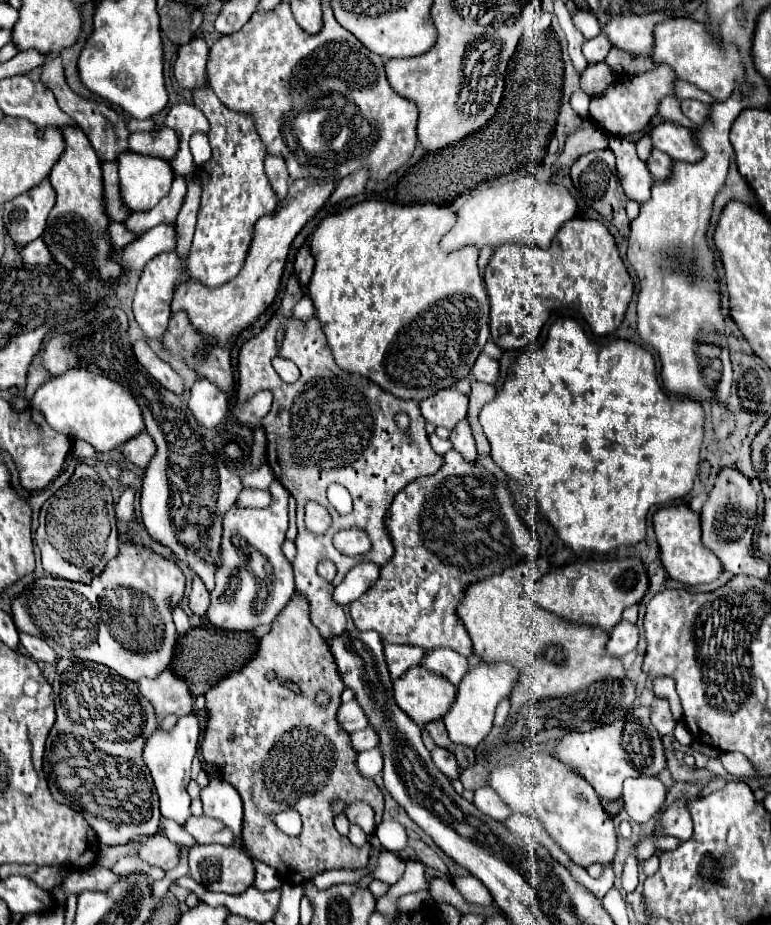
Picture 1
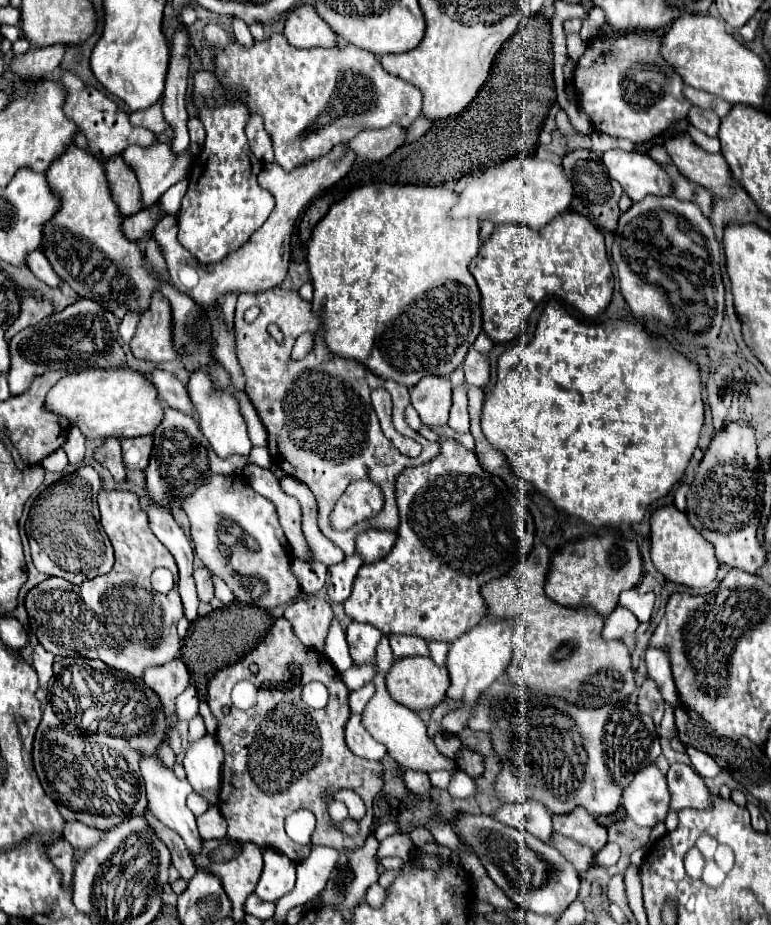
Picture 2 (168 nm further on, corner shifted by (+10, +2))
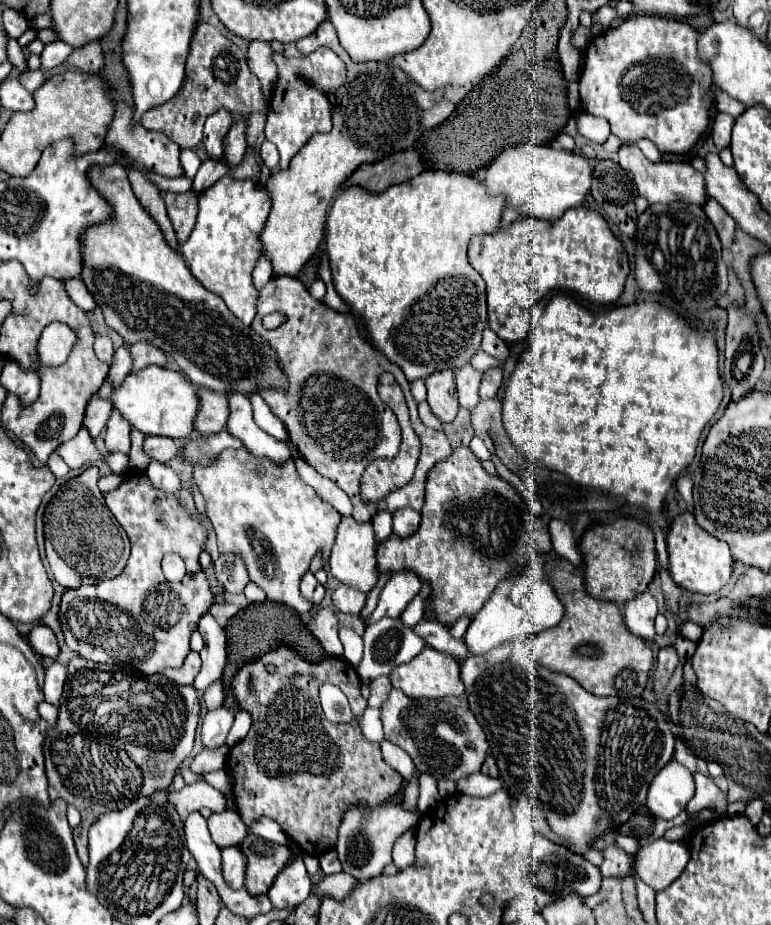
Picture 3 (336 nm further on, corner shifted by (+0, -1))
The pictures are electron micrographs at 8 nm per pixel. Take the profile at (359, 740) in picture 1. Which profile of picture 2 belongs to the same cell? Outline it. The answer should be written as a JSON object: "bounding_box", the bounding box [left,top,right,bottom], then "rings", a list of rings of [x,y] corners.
{"bounding_box":[362,634,456,771],"rings":[[[382,634],[381,640],[377,648],[377,667],[378,675],[374,679],[376,683],[376,693],[374,697],[368,701],[364,713],[362,713],[362,721],[366,723],[366,729],[370,731],[370,735],[380,741],[382,745],[386,745],[388,755],[402,767],[406,769],[414,769],[414,771],[436,771],[436,769],[446,769],[446,771],[456,771],[456,763],[452,759],[448,759],[446,755],[440,753],[438,757],[438,747],[434,745],[434,741],[428,735],[428,727],[426,723],[420,719],[420,715],[400,703],[396,703],[388,691],[386,691],[385,675],[392,666],[394,655],[389,645],[388,635]]]}

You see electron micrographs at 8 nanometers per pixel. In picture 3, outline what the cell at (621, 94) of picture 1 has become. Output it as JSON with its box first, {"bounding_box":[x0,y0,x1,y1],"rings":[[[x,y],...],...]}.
{"bounding_box":[580,16,712,152],"rings":[[[632,16],[620,26],[592,38],[586,48],[584,68],[580,74],[580,98],[584,110],[606,118],[612,134],[616,134],[622,144],[636,144],[640,138],[648,138],[660,152],[688,152],[708,128],[712,106],[712,100],[708,98],[708,90],[712,86],[710,68],[698,58],[696,40],[696,30],[684,22],[644,16]]]}

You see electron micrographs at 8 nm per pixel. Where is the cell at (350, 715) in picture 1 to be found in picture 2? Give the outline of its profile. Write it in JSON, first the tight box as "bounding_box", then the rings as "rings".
{"bounding_box":[350,683,374,713],"rings":[[[366,683],[362,689],[350,693],[350,711],[352,713],[362,713],[370,697],[374,695],[374,683]]]}

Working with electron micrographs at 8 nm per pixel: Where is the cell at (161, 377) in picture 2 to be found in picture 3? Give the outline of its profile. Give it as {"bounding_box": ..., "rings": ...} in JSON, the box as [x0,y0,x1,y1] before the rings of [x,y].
{"bounding_box":[196,386,228,434],"rings":[[[204,386],[198,388],[198,414],[196,414],[196,430],[202,434],[216,434],[224,430],[224,422],[228,418],[228,402],[220,392],[212,392]]]}

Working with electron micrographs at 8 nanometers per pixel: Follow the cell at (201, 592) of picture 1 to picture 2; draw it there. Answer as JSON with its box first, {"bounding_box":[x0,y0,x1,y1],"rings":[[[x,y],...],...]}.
{"bounding_box":[194,567,214,601],"rings":[[[206,567],[194,569],[194,579],[196,579],[200,601],[212,601],[214,599],[214,583],[212,583],[212,577],[214,575]]]}

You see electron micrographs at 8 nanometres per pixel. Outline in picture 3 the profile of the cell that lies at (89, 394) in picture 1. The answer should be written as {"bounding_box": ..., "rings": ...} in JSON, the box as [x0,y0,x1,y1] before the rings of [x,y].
{"bounding_box":[94,366,198,440],"rings":[[[148,366],[140,372],[128,374],[118,386],[104,382],[94,394],[100,400],[108,400],[132,428],[140,430],[146,436],[168,436],[174,440],[184,440],[194,432],[198,398],[196,388],[182,372],[174,372],[162,366]]]}

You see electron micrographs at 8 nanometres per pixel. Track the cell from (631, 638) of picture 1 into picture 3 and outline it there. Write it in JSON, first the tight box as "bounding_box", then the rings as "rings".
{"bounding_box":[624,592,658,638],"rings":[[[644,592],[624,604],[624,622],[628,630],[640,638],[654,638],[654,618],[658,614],[656,600],[650,592]]]}

